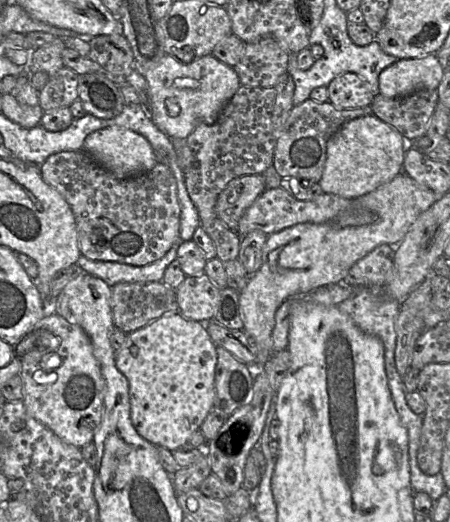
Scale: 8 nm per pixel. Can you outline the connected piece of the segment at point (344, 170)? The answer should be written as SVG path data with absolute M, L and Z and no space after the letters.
M373 114L344 123L326 145L326 162L321 180L322 191L355 199L389 183L403 171L408 141Z

